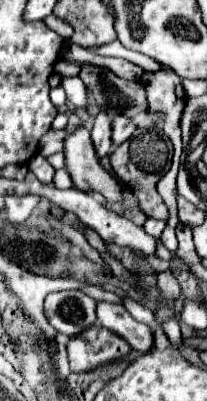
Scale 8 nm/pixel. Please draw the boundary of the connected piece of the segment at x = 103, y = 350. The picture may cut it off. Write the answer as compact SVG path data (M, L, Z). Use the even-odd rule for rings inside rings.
M89 326L81 334L69 338L67 356L73 372L93 370L113 358L121 358L131 352L131 346L115 332L103 326Z

